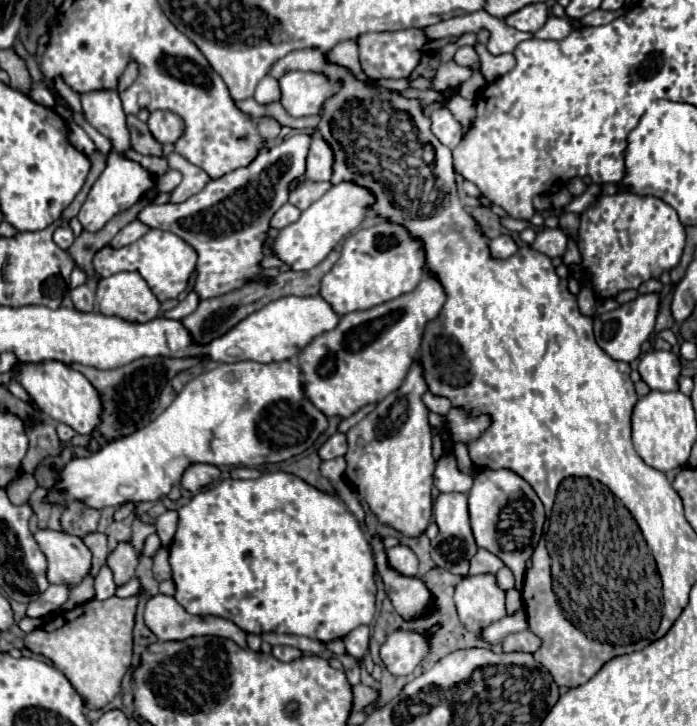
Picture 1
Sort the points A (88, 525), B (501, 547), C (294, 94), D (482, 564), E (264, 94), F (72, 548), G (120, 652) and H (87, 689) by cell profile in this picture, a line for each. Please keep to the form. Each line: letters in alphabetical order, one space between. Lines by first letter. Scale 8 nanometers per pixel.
A
B
C
D
E
F
G H

